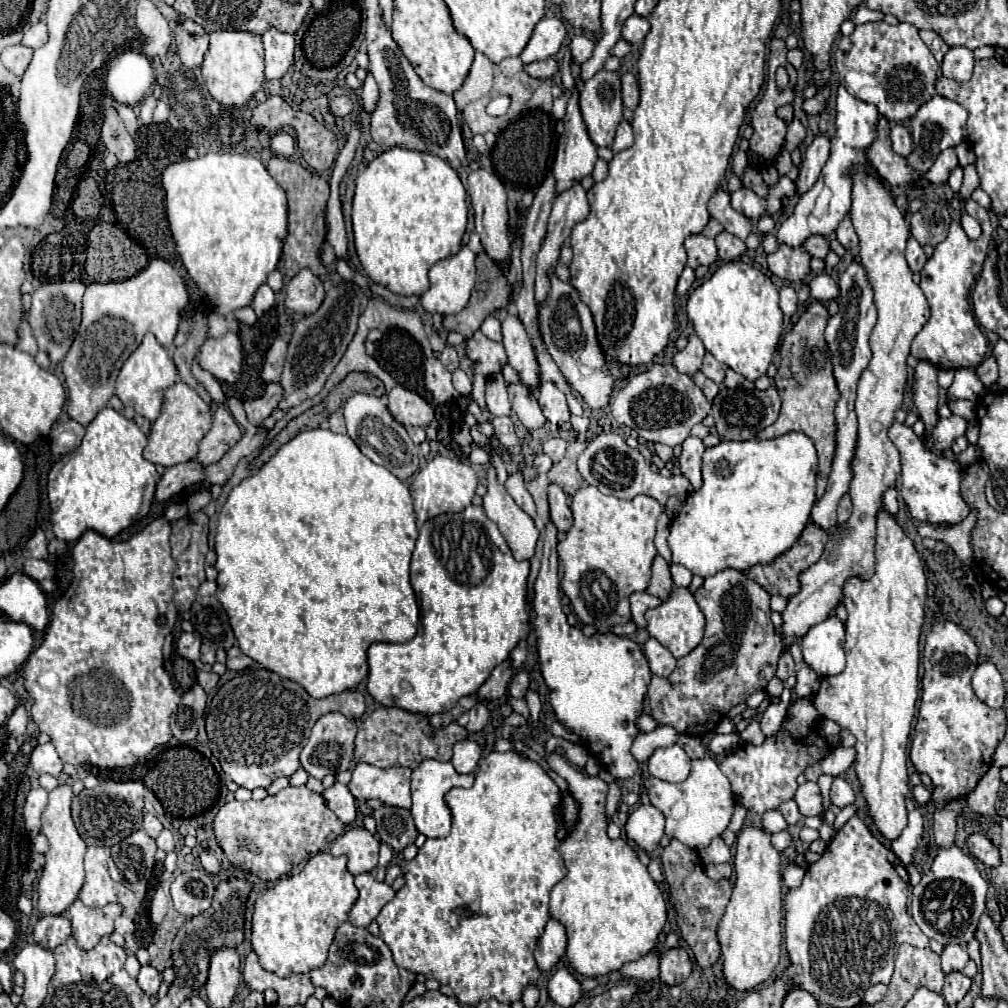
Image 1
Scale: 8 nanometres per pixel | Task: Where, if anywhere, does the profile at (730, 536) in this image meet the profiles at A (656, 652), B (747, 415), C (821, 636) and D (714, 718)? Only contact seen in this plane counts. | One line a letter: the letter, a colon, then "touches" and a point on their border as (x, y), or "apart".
A: apart
B: touches (738, 441)
C: apart
D: touches (725, 569)

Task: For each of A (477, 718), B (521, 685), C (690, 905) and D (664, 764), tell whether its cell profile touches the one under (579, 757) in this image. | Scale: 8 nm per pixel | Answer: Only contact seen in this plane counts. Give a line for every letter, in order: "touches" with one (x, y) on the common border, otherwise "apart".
A: apart
B: apart
C: apart
D: apart

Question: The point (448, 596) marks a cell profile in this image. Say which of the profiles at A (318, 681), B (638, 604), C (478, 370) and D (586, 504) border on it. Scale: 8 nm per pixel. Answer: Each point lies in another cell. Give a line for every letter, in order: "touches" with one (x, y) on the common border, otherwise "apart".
A: touches (418, 605)
B: apart
C: apart
D: apart

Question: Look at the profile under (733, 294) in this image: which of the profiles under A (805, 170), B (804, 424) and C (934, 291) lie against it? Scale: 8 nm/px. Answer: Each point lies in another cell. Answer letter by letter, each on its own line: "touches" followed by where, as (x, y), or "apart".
A: apart
B: touches (779, 344)
C: apart

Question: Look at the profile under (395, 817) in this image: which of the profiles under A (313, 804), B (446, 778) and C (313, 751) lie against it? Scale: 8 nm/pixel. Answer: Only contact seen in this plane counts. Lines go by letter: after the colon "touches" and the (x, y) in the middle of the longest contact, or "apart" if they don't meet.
A: apart
B: touches (413, 820)
C: apart

